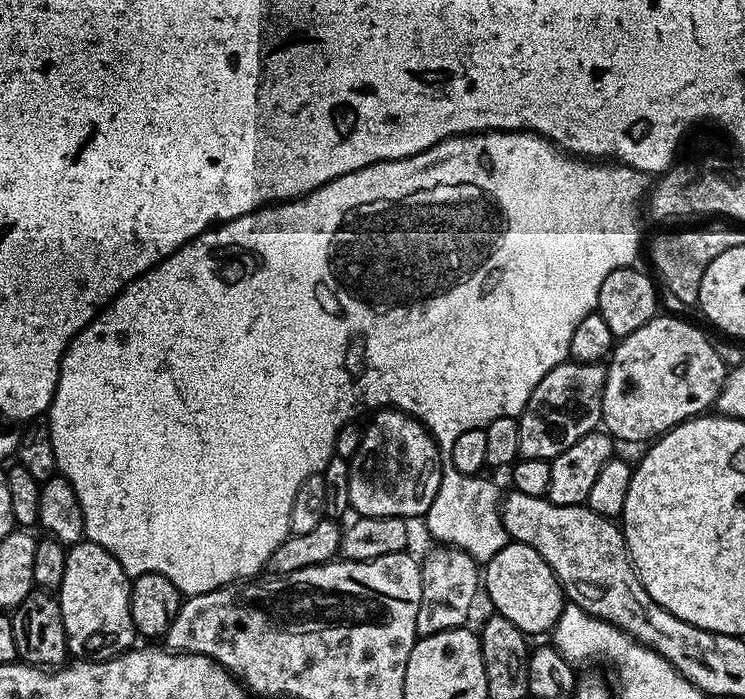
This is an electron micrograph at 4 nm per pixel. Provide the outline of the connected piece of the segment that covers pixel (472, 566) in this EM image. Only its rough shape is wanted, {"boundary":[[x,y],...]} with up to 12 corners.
{"boundary":[[472,556],[421,561],[417,637],[463,627],[480,590]]}

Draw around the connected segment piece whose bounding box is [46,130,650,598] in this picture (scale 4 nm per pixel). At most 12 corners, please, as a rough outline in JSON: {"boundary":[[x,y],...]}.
{"boundary":[[451,136],[208,228],[46,413],[84,535],[247,581],[363,408],[519,417],[650,176]]}

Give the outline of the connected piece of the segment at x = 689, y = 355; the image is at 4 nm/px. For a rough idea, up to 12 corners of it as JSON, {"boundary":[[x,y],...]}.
{"boundary":[[657,314],[607,357],[603,427],[651,442],[711,409],[728,365]]}

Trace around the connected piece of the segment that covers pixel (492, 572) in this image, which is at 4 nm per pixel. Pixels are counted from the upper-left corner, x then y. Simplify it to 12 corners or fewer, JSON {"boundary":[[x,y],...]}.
{"boundary":[[504,542],[482,568],[495,615],[529,637],[566,607],[554,570]]}

